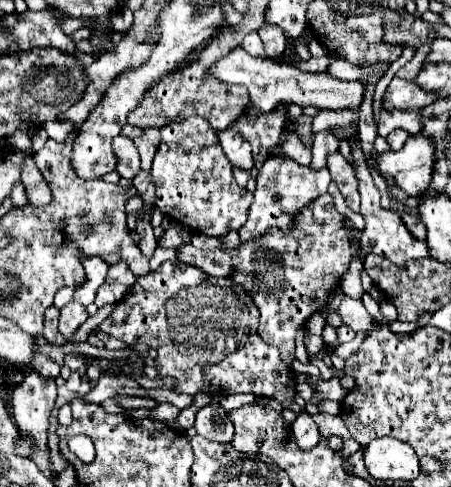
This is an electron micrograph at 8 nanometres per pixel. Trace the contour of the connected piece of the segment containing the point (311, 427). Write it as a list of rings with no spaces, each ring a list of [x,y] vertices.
[[[306,411],[298,415],[296,423],[292,425],[292,433],[294,433],[296,445],[298,445],[300,449],[312,449],[312,447],[320,441],[318,427],[316,427],[316,423],[312,421],[312,417],[310,417]]]

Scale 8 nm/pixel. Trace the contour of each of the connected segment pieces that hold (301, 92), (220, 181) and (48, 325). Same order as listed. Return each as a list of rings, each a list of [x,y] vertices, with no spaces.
[[[242,47],[232,49],[228,57],[222,57],[212,65],[212,77],[227,82],[244,85],[250,91],[250,101],[256,109],[274,109],[282,101],[298,103],[300,107],[316,107],[316,109],[358,109],[360,101],[364,101],[362,81],[340,81],[328,73],[306,73],[294,65],[280,65],[278,61],[270,61],[268,57],[252,57]]]
[[[190,117],[162,129],[162,141],[150,175],[156,187],[156,207],[188,229],[210,237],[222,237],[228,231],[240,229],[248,217],[252,193],[234,181],[218,135],[202,117]]]
[[[48,307],[46,309],[46,319],[44,319],[44,333],[48,343],[52,345],[64,345],[66,339],[60,335],[58,331],[58,309],[56,307]]]

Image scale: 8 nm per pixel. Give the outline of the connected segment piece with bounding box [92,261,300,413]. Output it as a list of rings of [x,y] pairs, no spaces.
[[[164,261],[156,271],[138,277],[134,293],[128,295],[92,333],[108,333],[110,337],[131,343],[146,343],[156,349],[154,367],[158,377],[176,379],[176,393],[208,393],[212,397],[226,397],[232,393],[252,393],[262,397],[274,397],[284,409],[300,411],[294,403],[296,397],[296,373],[286,365],[276,347],[266,345],[258,335],[258,309],[246,289],[240,289],[232,277],[208,277],[202,269],[180,261]]]

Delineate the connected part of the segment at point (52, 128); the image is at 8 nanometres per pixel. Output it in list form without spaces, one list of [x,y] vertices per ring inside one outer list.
[[[48,121],[42,127],[48,133],[48,137],[54,139],[54,141],[58,141],[58,143],[64,143],[70,133],[78,131],[76,125],[68,125],[68,121],[64,121],[64,123],[60,123],[60,121]]]

